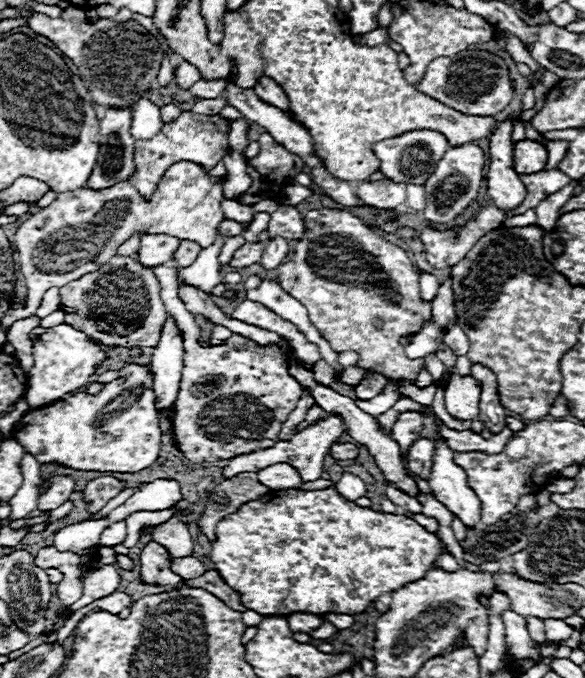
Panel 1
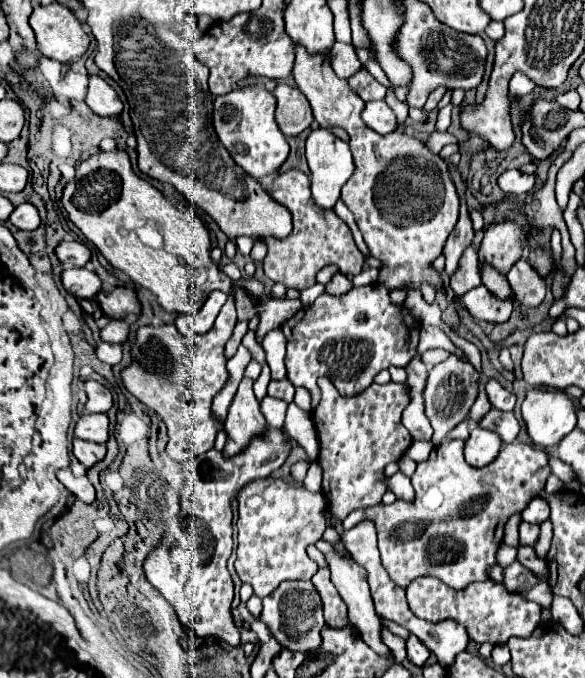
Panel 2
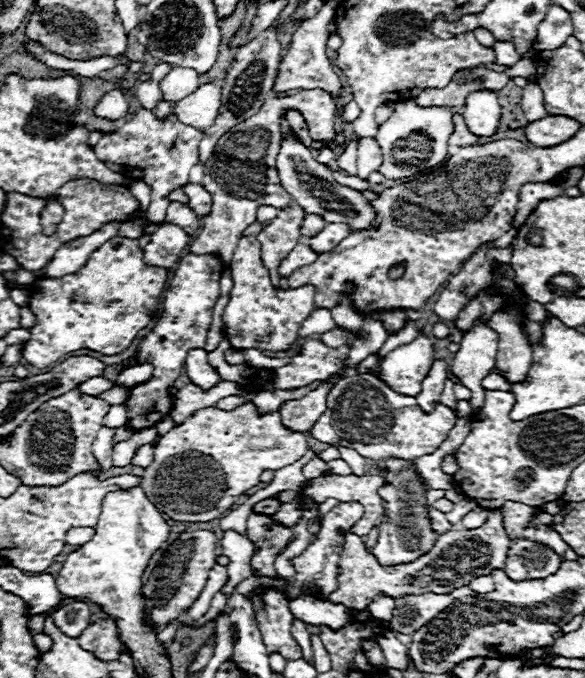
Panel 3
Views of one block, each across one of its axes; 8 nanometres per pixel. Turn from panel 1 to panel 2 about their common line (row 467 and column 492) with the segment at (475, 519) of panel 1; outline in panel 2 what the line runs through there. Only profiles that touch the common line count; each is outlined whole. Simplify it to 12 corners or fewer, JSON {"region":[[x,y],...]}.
{"region":[[476,426],[464,446],[466,462],[478,468],[494,460],[500,436]]}

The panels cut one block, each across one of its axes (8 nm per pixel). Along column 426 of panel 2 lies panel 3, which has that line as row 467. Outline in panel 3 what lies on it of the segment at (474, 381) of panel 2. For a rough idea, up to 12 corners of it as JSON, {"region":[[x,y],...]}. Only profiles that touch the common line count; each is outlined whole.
{"region":[[388,458],[380,486],[378,564],[430,552],[426,492],[414,462]]}

